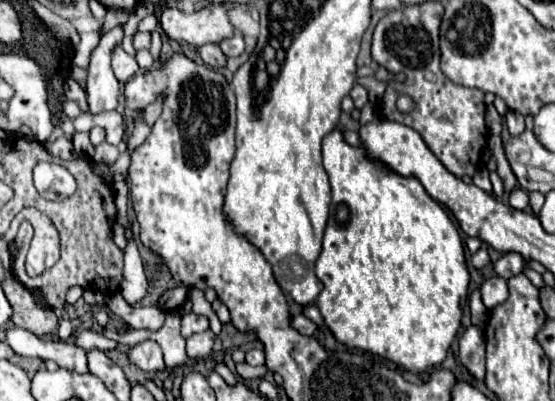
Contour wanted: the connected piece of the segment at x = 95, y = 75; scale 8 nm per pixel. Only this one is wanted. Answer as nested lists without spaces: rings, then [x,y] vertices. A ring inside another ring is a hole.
[[[121,26],[105,32],[99,44],[91,52],[91,64],[87,70],[87,114],[95,116],[101,112],[109,112],[117,108],[119,100],[119,82],[111,70],[111,52],[121,42],[123,32]]]

